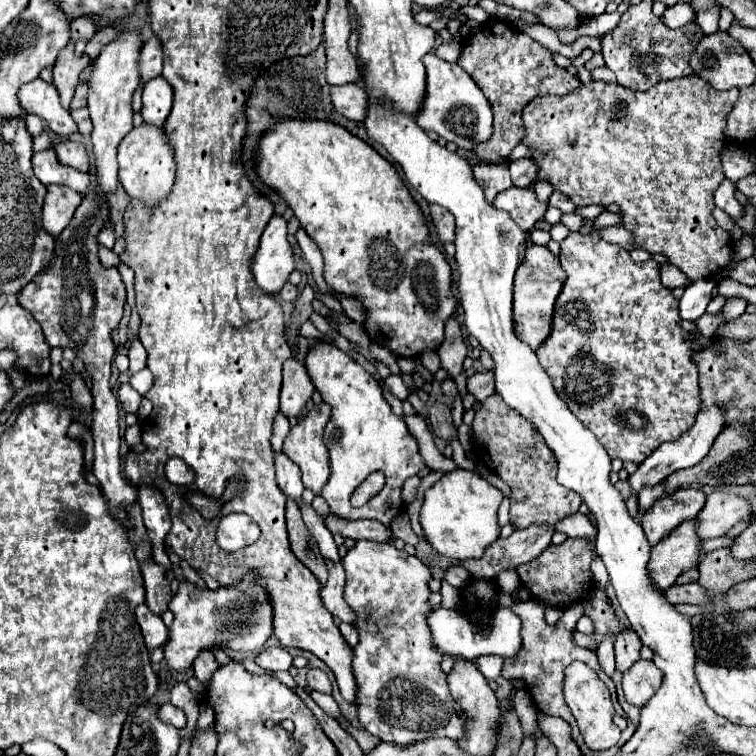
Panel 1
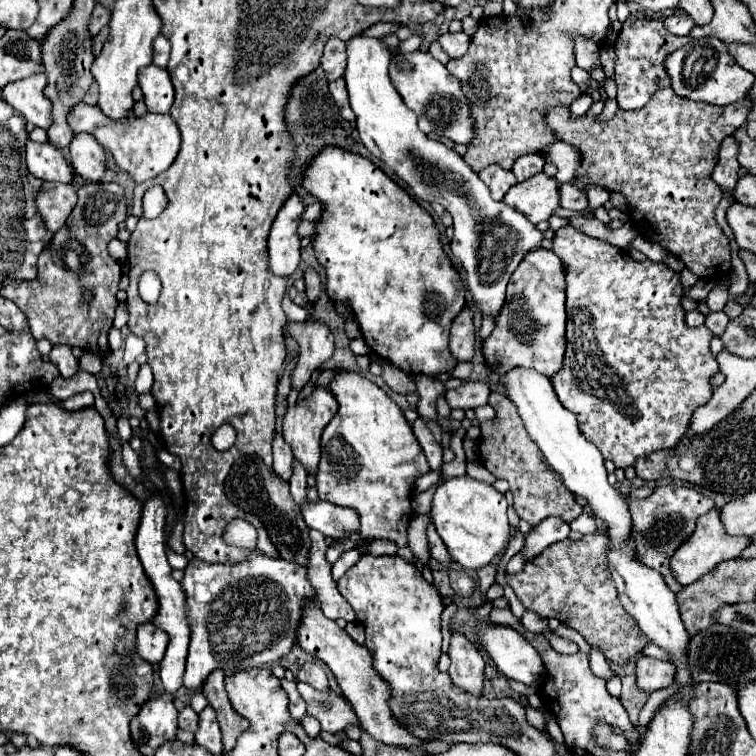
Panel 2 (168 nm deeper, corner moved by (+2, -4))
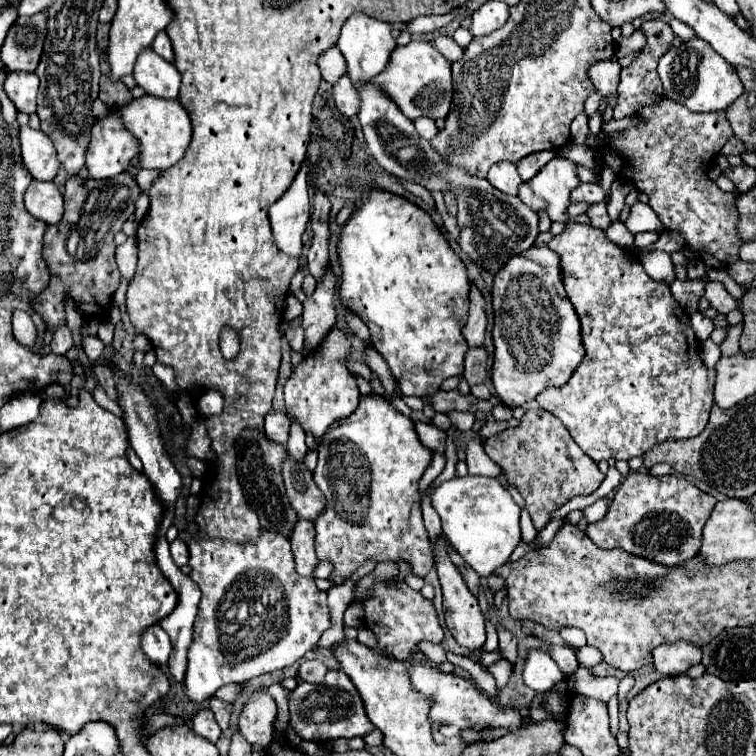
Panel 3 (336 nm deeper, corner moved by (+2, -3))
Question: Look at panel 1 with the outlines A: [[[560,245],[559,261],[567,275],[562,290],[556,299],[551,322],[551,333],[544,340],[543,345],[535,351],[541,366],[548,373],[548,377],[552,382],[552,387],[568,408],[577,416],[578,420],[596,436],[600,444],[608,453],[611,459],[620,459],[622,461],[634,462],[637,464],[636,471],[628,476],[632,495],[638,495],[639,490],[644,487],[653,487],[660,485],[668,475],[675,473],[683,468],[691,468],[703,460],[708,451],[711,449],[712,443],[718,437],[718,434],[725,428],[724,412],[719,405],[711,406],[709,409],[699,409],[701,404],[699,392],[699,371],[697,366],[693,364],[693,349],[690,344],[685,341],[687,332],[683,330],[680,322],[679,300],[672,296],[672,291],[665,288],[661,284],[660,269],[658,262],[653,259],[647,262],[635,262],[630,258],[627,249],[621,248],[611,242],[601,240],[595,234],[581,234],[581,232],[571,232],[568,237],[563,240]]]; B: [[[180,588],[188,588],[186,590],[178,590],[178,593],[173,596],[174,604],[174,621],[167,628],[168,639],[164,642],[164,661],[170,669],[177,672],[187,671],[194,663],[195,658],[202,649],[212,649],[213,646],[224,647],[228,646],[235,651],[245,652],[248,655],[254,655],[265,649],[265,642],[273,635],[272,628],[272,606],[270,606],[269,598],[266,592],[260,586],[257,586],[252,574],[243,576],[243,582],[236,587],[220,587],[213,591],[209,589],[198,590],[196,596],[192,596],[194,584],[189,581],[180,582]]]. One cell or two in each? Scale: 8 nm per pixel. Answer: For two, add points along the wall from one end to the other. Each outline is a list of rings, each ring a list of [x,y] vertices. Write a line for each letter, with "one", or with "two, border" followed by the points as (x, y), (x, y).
A: two, border (699, 409), (690, 427), (676, 439), (660, 443), (637, 465)
B: one

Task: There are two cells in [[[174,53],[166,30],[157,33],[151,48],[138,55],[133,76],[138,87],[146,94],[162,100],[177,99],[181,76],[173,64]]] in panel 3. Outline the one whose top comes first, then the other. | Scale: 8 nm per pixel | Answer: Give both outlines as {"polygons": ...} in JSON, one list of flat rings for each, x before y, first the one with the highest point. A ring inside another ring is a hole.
{"polygons":[[[162,30,162,32,157,33,157,37,155,37,154,41,152,42,151,48,154,53,157,53,157,55,162,58,162,60,173,63,173,47,170,42,170,37,168,37,166,34,166,30]],[[146,48,138,55,133,76,137,86,149,96,162,100,177,99,181,86,180,72,173,63,162,60,152,48]]]}

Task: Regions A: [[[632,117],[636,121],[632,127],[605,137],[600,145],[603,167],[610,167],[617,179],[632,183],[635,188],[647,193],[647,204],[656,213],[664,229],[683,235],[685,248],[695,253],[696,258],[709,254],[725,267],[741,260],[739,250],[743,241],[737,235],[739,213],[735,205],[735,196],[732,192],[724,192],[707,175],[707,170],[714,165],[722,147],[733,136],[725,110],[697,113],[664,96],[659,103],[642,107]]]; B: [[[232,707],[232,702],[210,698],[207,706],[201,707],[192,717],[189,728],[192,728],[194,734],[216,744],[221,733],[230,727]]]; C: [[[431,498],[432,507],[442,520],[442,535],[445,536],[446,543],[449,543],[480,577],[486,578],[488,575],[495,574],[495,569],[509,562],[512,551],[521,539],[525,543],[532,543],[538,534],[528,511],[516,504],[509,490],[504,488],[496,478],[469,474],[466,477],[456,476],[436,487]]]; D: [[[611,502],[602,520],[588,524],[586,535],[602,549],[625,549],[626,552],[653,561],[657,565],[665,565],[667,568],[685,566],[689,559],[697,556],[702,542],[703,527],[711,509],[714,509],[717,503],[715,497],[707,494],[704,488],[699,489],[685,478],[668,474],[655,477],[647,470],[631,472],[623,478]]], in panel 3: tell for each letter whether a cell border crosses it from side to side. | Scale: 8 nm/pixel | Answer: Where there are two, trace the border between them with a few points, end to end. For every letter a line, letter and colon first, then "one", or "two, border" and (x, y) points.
A: one
B: two, border (207, 706), (214, 719), (221, 732)
C: two, border (522, 509), (519, 514), (521, 538)
D: one

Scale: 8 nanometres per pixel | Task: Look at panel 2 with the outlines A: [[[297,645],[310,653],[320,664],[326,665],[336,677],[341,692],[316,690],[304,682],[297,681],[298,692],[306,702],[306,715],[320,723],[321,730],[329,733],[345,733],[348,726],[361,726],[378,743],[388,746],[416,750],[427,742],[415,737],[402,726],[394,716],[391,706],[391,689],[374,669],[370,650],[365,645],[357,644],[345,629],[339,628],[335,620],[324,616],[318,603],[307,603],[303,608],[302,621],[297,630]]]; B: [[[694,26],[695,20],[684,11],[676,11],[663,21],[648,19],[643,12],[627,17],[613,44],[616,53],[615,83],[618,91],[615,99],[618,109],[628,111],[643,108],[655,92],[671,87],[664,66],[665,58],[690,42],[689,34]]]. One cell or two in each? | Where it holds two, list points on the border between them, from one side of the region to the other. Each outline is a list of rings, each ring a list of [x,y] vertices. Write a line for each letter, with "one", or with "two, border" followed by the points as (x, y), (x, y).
A: two, border (342, 692), (357, 717), (359, 724)
B: two, border (663, 21), (663, 25), (675, 35), (688, 36)

